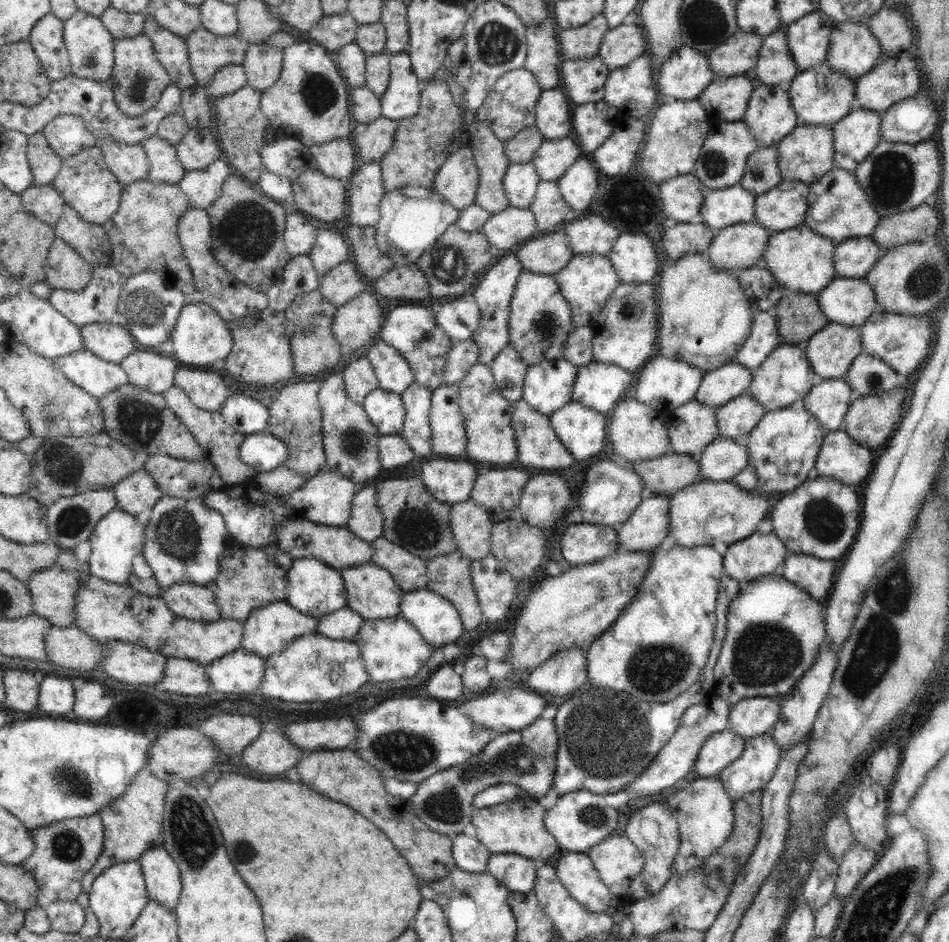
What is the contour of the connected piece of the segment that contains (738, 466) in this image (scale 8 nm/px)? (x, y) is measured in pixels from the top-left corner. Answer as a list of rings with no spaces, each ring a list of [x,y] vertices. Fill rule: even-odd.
[[[718,436],[706,449],[698,460],[700,464],[701,480],[706,482],[728,482],[748,466],[748,450],[746,446]]]

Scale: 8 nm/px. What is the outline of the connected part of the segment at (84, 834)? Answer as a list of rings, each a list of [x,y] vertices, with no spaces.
[[[98,813],[40,826],[31,832],[35,848],[20,866],[32,873],[38,885],[37,905],[43,909],[56,901],[76,901],[83,876],[96,864],[103,849],[104,828]]]

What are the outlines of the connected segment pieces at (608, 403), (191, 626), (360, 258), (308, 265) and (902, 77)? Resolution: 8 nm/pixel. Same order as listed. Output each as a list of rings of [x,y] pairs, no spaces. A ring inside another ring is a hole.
[[[593,361],[578,367],[572,401],[582,406],[609,415],[624,398],[626,389],[632,382],[630,372],[618,366]]]
[[[174,617],[172,634],[164,643],[160,654],[165,657],[186,658],[206,666],[222,658],[222,656],[240,649],[242,646],[244,624],[234,619],[220,619],[216,621],[195,621],[184,617]]]
[[[350,224],[347,234],[351,257],[354,258],[353,263],[360,273],[364,273],[368,278],[374,280],[374,278],[380,278],[396,265],[378,248],[375,227]]]
[[[309,255],[291,256],[282,272],[282,278],[264,292],[267,296],[267,308],[275,312],[286,311],[296,296],[317,289],[318,274]]]
[[[906,51],[890,58],[885,56],[882,63],[876,64],[870,72],[863,74],[855,80],[854,93],[862,110],[882,113],[890,108],[894,102],[905,101],[914,97],[924,88],[921,69],[918,67],[917,58],[910,56]]]

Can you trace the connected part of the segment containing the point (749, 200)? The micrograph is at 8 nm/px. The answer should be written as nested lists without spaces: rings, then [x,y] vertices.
[[[740,183],[706,192],[700,216],[702,223],[717,231],[738,223],[754,222],[756,195]]]

